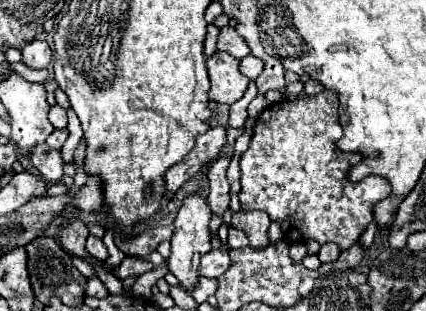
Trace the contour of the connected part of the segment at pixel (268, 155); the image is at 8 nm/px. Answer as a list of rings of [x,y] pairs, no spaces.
[[[322,91],[318,95],[312,95],[312,97],[298,97],[298,99],[282,99],[282,103],[274,103],[270,107],[266,107],[258,119],[256,119],[256,125],[254,125],[254,133],[252,133],[252,139],[250,139],[250,147],[246,153],[242,153],[240,157],[240,171],[242,171],[242,189],[240,189],[240,203],[242,203],[242,211],[266,211],[270,215],[270,221],[278,223],[280,229],[284,231],[284,235],[290,239],[290,241],[318,241],[320,245],[326,245],[326,243],[336,243],[342,251],[346,251],[350,245],[354,245],[360,235],[364,233],[366,225],[374,219],[372,215],[372,209],[378,201],[382,201],[382,197],[388,197],[390,195],[390,183],[386,181],[386,177],[364,177],[362,181],[358,183],[352,183],[350,181],[350,169],[362,161],[358,153],[346,153],[346,151],[338,151],[336,147],[336,141],[342,137],[342,127],[338,123],[338,97],[336,93],[330,93],[330,91]]]

